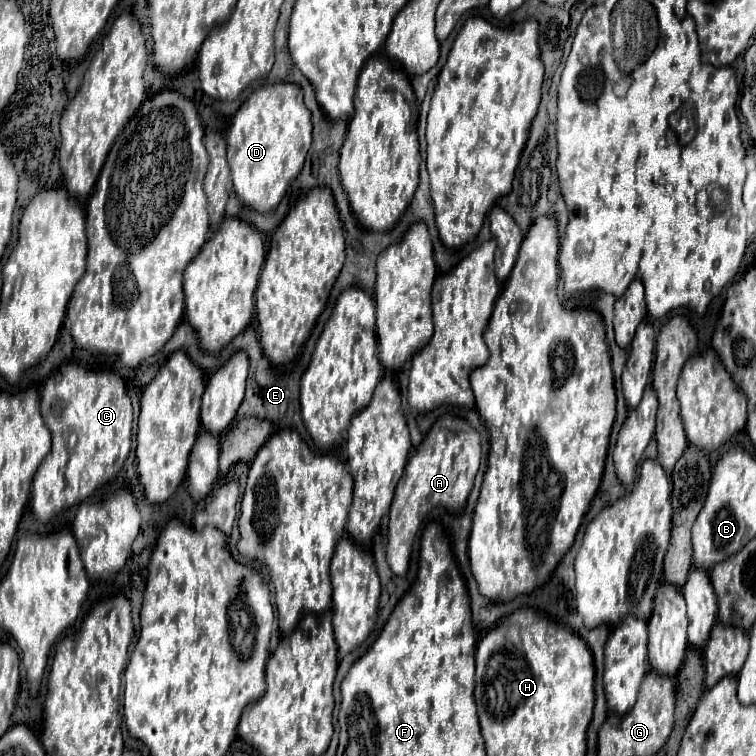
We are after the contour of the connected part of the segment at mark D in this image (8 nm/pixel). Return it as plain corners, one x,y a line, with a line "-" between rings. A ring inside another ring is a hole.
296,83
262,85
232,119
226,137
232,185
238,199
256,211
274,209
304,165
312,143
312,115
302,97
302,87

